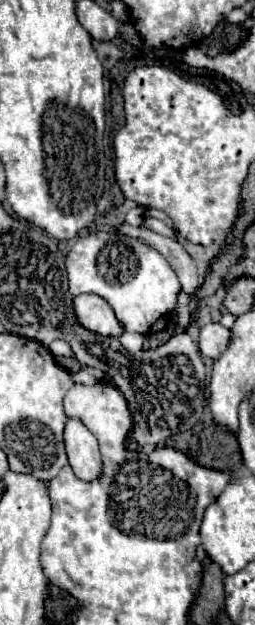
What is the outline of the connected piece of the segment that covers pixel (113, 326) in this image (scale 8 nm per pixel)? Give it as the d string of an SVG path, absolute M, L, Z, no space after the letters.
M79 294L73 298L75 316L83 328L101 336L121 336L123 326L115 318L111 306L95 294Z

